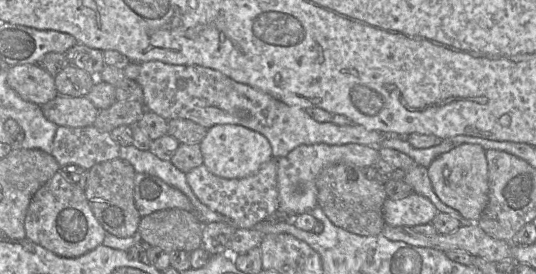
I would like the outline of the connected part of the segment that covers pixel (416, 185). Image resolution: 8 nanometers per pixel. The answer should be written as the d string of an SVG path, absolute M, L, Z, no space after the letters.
M416 165L414 168L406 170L403 181L411 186L413 193L427 198L435 206L438 212L448 214L457 221L460 221L460 226L468 226L472 223L476 223L464 219L456 210L446 206L439 200L432 188L425 167Z

